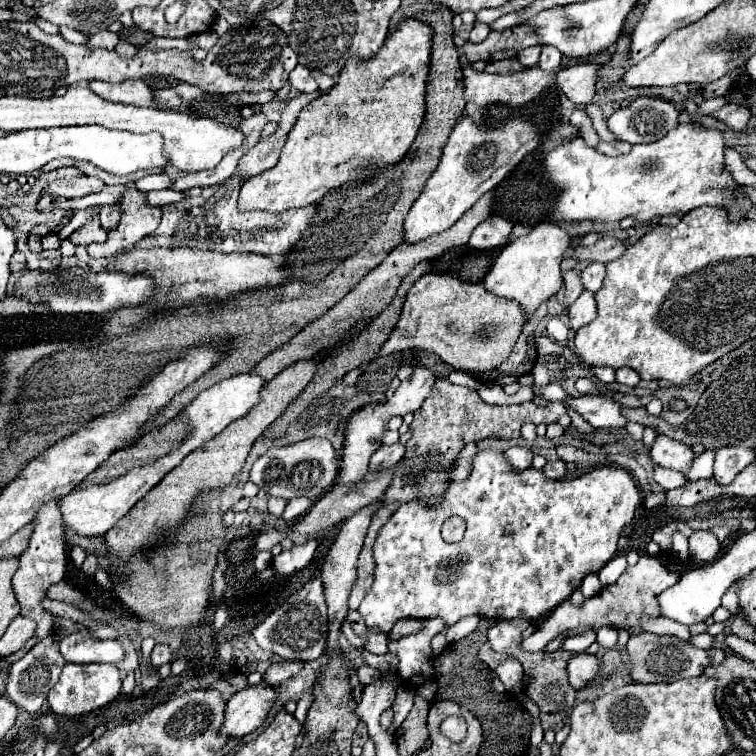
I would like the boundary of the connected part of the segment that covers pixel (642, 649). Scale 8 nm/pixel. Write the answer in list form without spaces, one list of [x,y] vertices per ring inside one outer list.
[[[632,633],[626,645],[630,661],[634,665],[632,677],[638,683],[658,683],[658,681],[678,681],[688,677],[698,677],[708,665],[720,665],[726,659],[722,649],[698,649],[688,641],[682,641],[672,635],[654,635],[654,633]]]

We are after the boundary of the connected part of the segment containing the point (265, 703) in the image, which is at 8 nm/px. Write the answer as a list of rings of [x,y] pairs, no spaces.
[[[258,683],[248,685],[242,691],[234,693],[226,707],[226,721],[222,725],[222,735],[244,737],[256,731],[268,717],[278,691],[272,685]]]

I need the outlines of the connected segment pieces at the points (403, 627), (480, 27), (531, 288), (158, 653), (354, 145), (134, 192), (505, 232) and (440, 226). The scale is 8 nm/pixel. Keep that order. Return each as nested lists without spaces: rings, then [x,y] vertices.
[[[404,619],[404,621],[398,621],[392,629],[392,639],[400,639],[402,635],[408,635],[408,633],[414,633],[414,631],[420,631],[422,629],[422,621],[418,619]]]
[[[476,23],[474,29],[472,29],[470,35],[468,35],[468,41],[472,41],[472,43],[480,43],[488,33],[490,33],[490,27],[486,27],[486,23]]]
[[[544,221],[536,225],[528,235],[522,235],[514,241],[510,241],[502,253],[494,259],[492,267],[488,269],[486,277],[482,279],[488,293],[494,293],[502,299],[518,301],[526,317],[532,317],[534,311],[554,297],[562,287],[562,275],[560,275],[560,261],[564,249],[570,245],[570,235],[562,225],[554,225],[552,221]]]
[[[162,643],[162,645],[156,645],[154,647],[154,651],[152,651],[152,663],[154,663],[154,667],[160,667],[160,665],[170,665],[174,661],[174,653],[172,653],[172,649],[170,649],[170,645],[166,645],[166,643]]]
[[[408,19],[400,23],[400,27],[386,39],[376,57],[372,57],[370,61],[350,59],[342,69],[342,73],[338,75],[336,85],[302,109],[296,125],[288,133],[288,141],[282,149],[278,163],[272,169],[250,177],[242,185],[238,207],[242,211],[258,209],[258,211],[282,213],[288,209],[314,205],[330,191],[336,191],[346,183],[366,181],[374,177],[378,171],[402,161],[424,121],[426,113],[424,95],[430,71],[430,53],[432,53],[432,29],[428,29],[428,25],[422,21]]]
[[[134,183],[126,185],[126,193],[118,201],[120,223],[108,233],[102,245],[88,245],[92,257],[112,257],[120,251],[132,249],[140,239],[152,235],[162,219],[162,209],[146,203],[146,193],[138,191]]]
[[[488,217],[486,221],[482,221],[474,229],[468,245],[472,249],[478,249],[478,251],[496,249],[496,247],[506,245],[510,231],[512,231],[512,223],[510,221],[506,221],[502,217]]]
[[[466,115],[460,117],[442,151],[440,165],[426,181],[424,191],[404,219],[404,241],[418,243],[452,227],[466,209],[470,209],[484,193],[494,189],[524,155],[538,147],[538,143],[540,133],[526,115],[514,115],[492,129],[470,121]]]

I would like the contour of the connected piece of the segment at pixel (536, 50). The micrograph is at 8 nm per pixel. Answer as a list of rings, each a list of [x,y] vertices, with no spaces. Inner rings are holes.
[[[534,45],[534,47],[526,47],[526,49],[522,49],[518,55],[516,55],[516,59],[524,65],[524,67],[534,67],[536,63],[538,63],[538,57],[540,57],[540,45]]]

